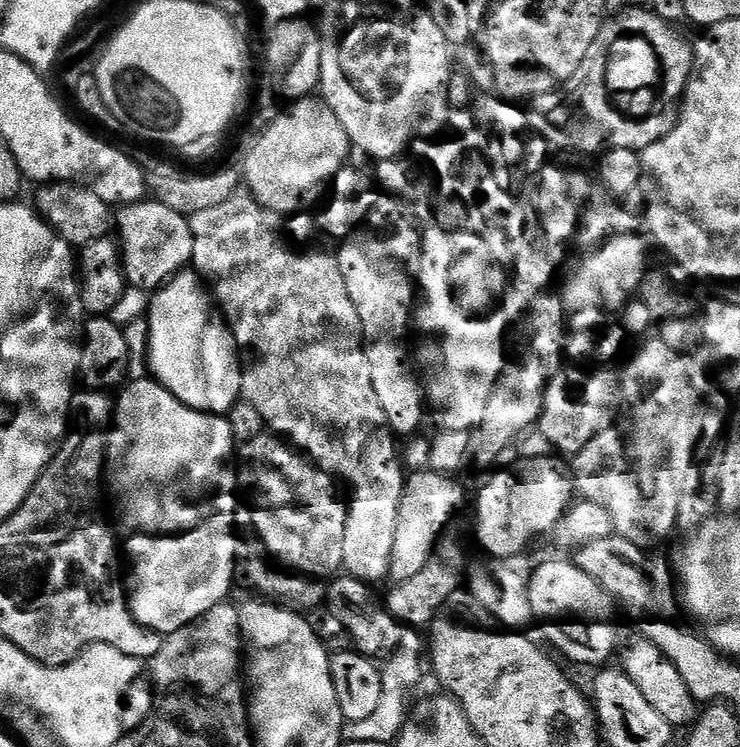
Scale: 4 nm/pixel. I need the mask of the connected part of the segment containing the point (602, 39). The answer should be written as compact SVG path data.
M629 7L628 12L620 10L615 13L613 18L605 19L600 26L598 38L594 38L594 46L590 46L590 50L586 50L586 58L582 58L582 66L578 66L578 70L568 79L563 86L554 92L547 92L536 97L527 105L528 108L528 128L538 133L542 138L546 138L549 145L553 149L565 148L568 152L596 152L603 153L609 148L621 148L622 150L634 150L641 153L645 148L654 146L654 142L658 142L662 138L666 138L666 134L670 134L670 130L674 130L674 126L680 120L680 106L684 99L684 91L688 89L688 79L694 71L694 48L684 36L679 36L677 29L673 25L667 24L662 18L658 18L655 12L648 8Z

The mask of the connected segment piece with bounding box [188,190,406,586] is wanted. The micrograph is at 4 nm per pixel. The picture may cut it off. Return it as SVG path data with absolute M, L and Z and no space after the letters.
M238 190L219 206L194 214L188 225L194 242L191 267L210 289L215 307L232 331L242 357L241 397L258 410L269 433L283 438L316 467L352 487L344 517L343 571L369 586L376 586L379 580L387 581L392 570L398 506L402 502L406 472L398 455L398 444L396 448L397 437L384 421L378 394L374 394L374 382L370 382L358 310L354 310L354 302L346 294L337 253L320 248L311 215L293 214L285 218L279 212L263 208L247 190Z

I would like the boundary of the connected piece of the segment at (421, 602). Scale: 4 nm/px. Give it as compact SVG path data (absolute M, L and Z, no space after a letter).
M445 535L441 539L433 550L432 557L426 562L426 566L422 566L422 570L418 570L418 574L414 574L414 578L410 578L410 582L392 584L389 587L386 607L401 626L420 630L423 629L423 624L424 627L431 625L442 610L442 606L446 606L446 598L450 598L450 594L461 591L466 580L464 548L460 545L459 538L452 535Z

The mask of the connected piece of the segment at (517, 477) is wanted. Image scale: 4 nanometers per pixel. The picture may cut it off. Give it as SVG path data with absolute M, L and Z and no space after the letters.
M551 455L539 456L536 460L524 460L517 468L508 468L505 472L493 471L493 476L481 486L480 497L476 500L476 540L488 551L489 557L501 562L511 561L511 556L526 551L539 536L547 537L568 511L574 500L574 480L565 465L564 469L552 459Z

